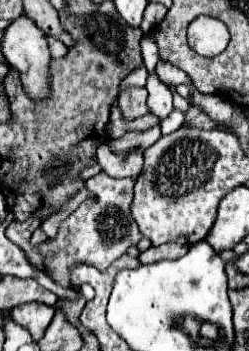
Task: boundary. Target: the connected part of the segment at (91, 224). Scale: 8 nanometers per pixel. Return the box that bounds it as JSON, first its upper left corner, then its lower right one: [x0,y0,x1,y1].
[37,173,143,287]

